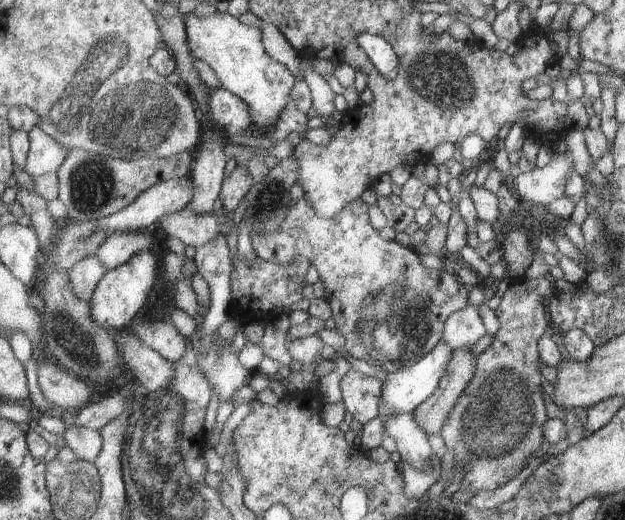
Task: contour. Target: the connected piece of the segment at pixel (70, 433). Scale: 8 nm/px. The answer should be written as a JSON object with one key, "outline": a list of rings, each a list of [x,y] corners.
{"outline":[[[68,421],[64,436],[76,459],[86,460],[92,464],[102,451],[103,439],[98,430],[80,427],[73,421]]]}

